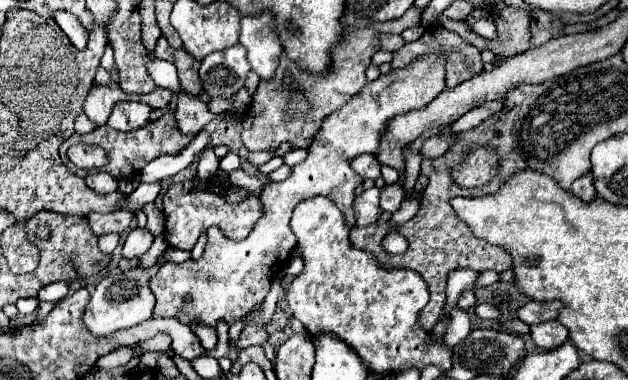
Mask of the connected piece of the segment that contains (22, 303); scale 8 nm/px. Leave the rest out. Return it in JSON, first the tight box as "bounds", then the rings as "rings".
{"bounds":[16,296,40,314],"rings":[[[34,296],[34,298],[20,298],[20,300],[16,302],[20,314],[32,314],[32,312],[38,308],[38,304],[40,304],[38,296]]]}

